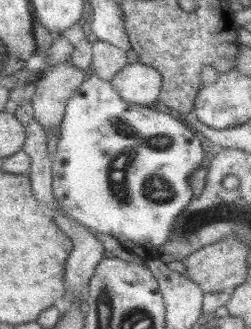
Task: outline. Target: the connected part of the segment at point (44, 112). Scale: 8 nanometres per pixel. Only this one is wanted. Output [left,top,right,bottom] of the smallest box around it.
[32,61,84,132]

